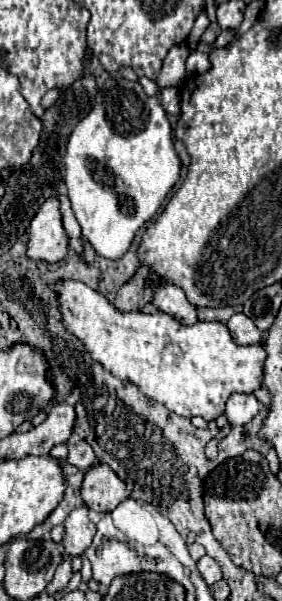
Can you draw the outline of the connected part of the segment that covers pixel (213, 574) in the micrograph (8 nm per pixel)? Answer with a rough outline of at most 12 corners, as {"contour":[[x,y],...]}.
{"contour":[[203,556],[197,568],[207,584],[223,578],[219,564]]}

